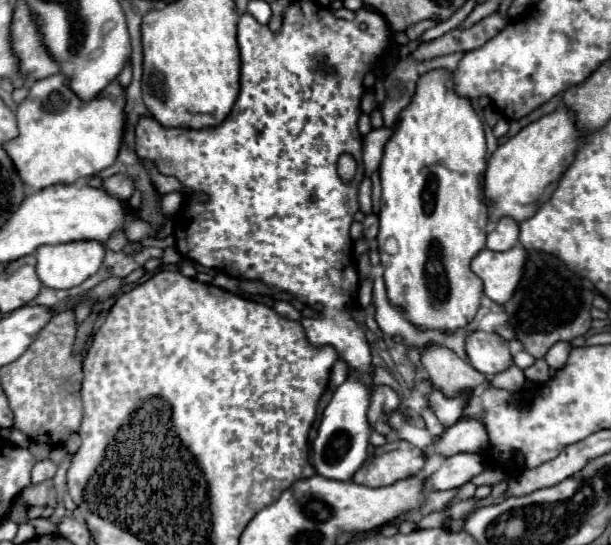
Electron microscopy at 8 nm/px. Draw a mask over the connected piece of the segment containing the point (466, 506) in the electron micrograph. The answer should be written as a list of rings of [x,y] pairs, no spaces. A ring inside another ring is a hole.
[[[472,497],[472,499],[466,499],[466,501],[458,501],[458,503],[454,503],[454,505],[446,511],[448,519],[460,519],[460,517],[466,517],[466,515],[474,509],[474,503],[476,503],[474,497]]]

